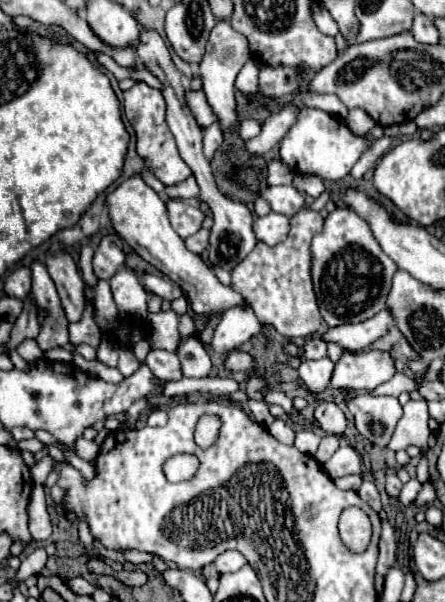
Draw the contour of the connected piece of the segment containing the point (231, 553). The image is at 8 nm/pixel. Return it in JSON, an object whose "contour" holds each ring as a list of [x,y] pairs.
{"contour":[[[225,550],[223,554],[219,554],[215,558],[215,568],[217,568],[219,574],[235,572],[235,570],[239,570],[245,564],[247,564],[247,560],[245,560],[245,556],[239,550]]]}

